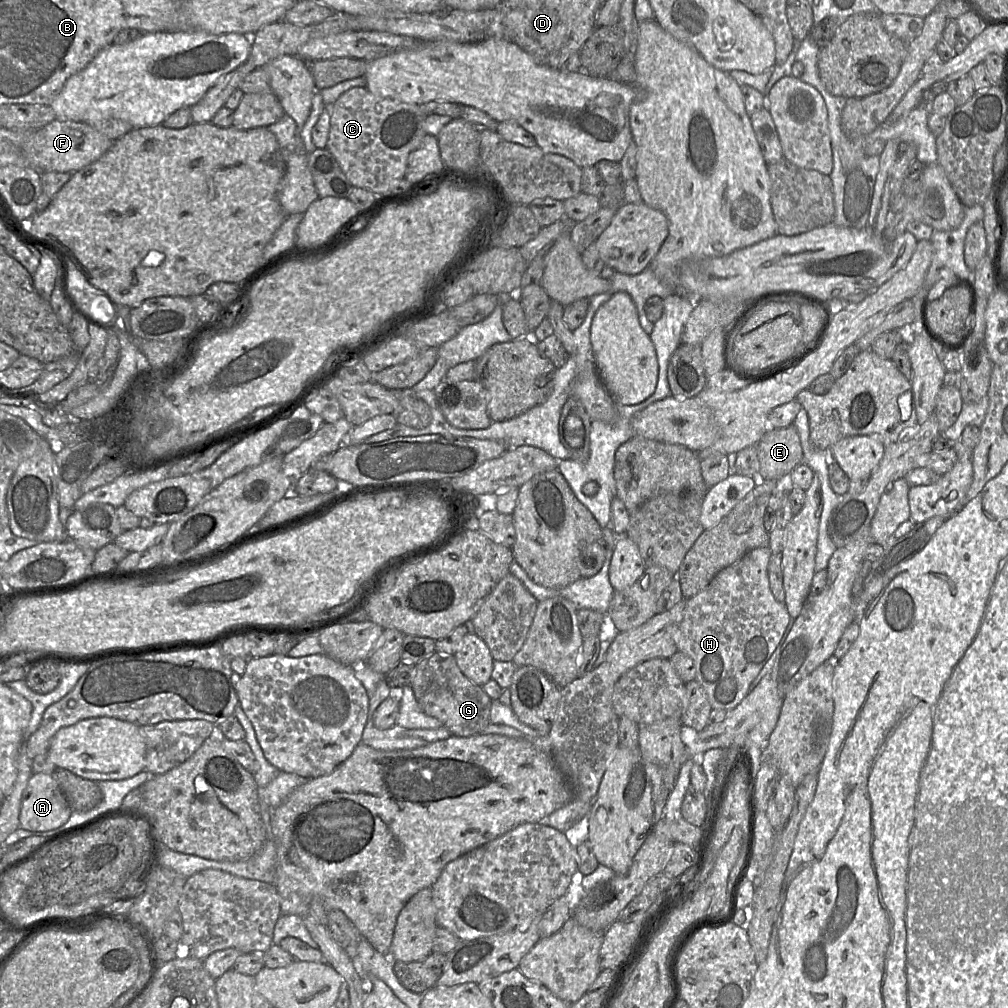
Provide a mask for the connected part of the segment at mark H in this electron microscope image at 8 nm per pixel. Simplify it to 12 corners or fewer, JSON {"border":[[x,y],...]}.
{"border":[[751,550],[687,599],[674,640],[729,712],[794,623]]}

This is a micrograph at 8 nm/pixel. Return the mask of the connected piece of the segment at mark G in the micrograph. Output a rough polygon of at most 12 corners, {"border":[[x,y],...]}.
{"border":[[454,655],[417,664],[421,710],[452,736],[482,734],[492,700]]}

